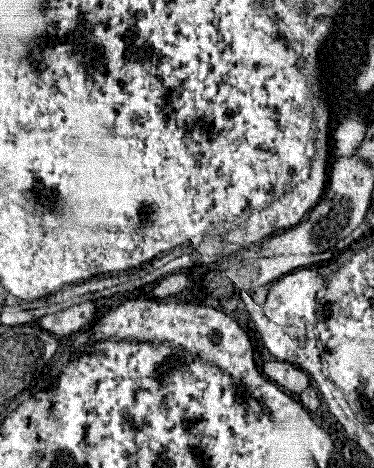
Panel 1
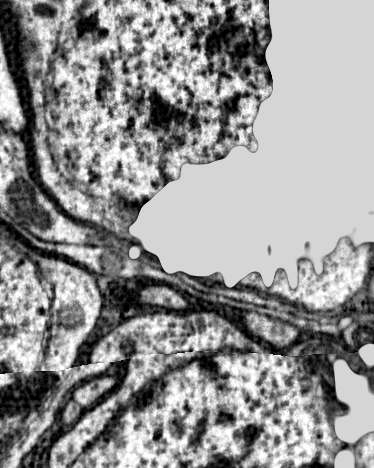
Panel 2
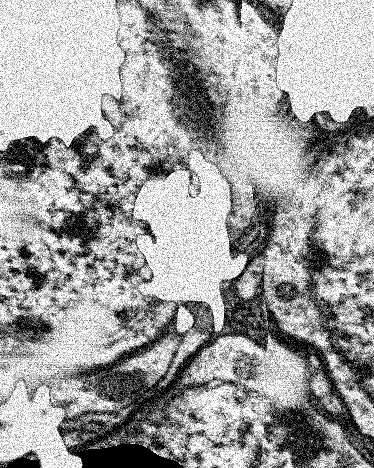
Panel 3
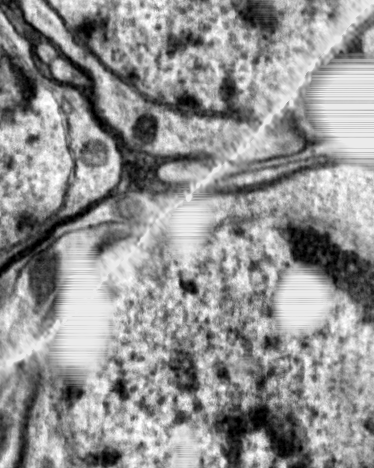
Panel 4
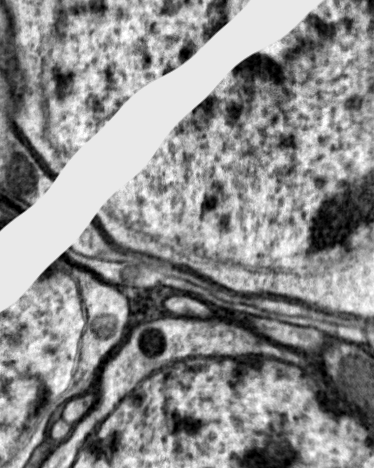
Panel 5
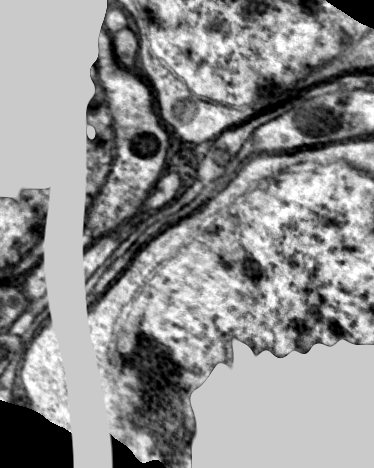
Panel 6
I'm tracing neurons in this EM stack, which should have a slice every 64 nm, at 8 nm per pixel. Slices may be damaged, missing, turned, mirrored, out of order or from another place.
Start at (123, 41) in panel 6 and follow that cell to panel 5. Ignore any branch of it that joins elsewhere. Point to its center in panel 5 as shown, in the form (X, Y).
(75, 409)

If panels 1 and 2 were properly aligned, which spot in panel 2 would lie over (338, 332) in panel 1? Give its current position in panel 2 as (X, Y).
(26, 321)

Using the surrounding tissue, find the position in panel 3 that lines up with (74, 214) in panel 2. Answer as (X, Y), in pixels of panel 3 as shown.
(150, 338)

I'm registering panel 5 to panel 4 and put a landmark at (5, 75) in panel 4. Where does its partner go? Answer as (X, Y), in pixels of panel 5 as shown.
(20, 410)

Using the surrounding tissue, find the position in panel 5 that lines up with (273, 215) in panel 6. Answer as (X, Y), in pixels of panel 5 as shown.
(158, 204)

